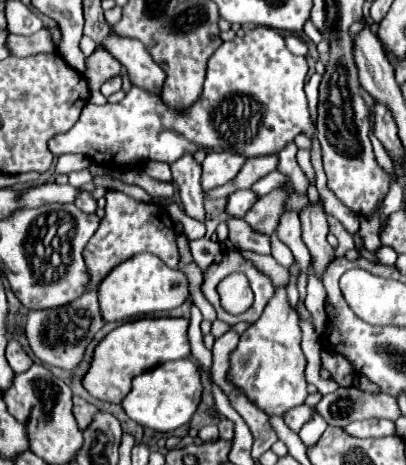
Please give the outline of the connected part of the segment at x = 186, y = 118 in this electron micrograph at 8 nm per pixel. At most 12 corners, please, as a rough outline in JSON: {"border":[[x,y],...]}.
{"border":[[266,26],[210,56],[176,110],[86,104],[56,156],[112,168],[272,156],[316,136],[308,62]]}

